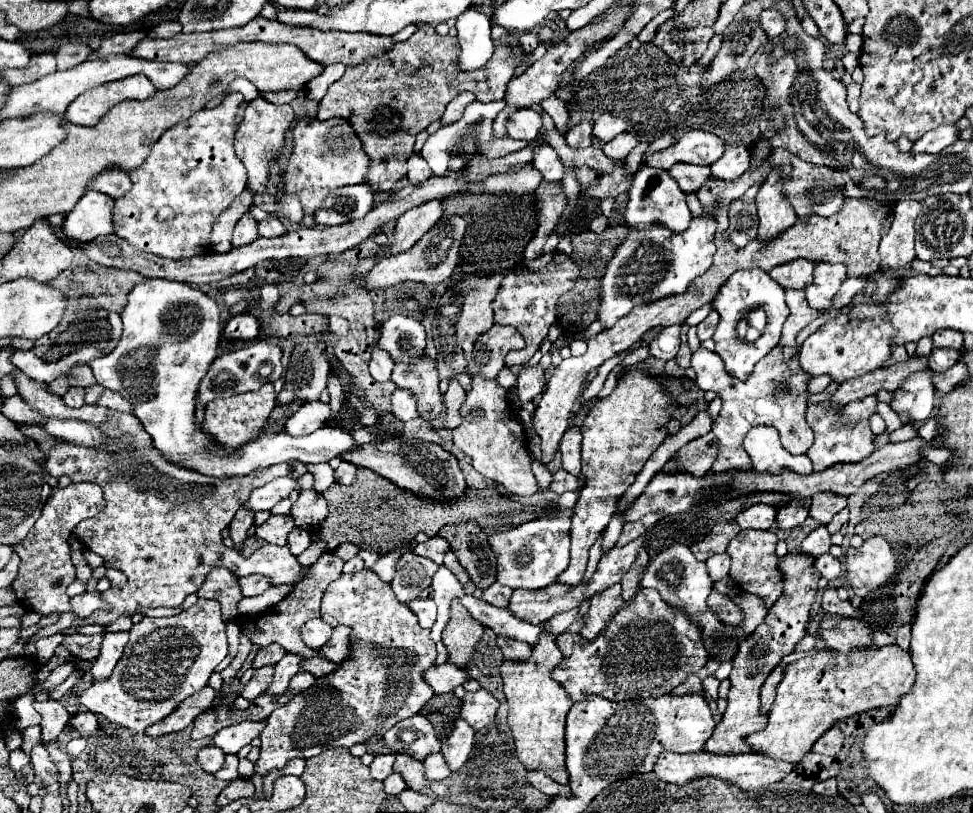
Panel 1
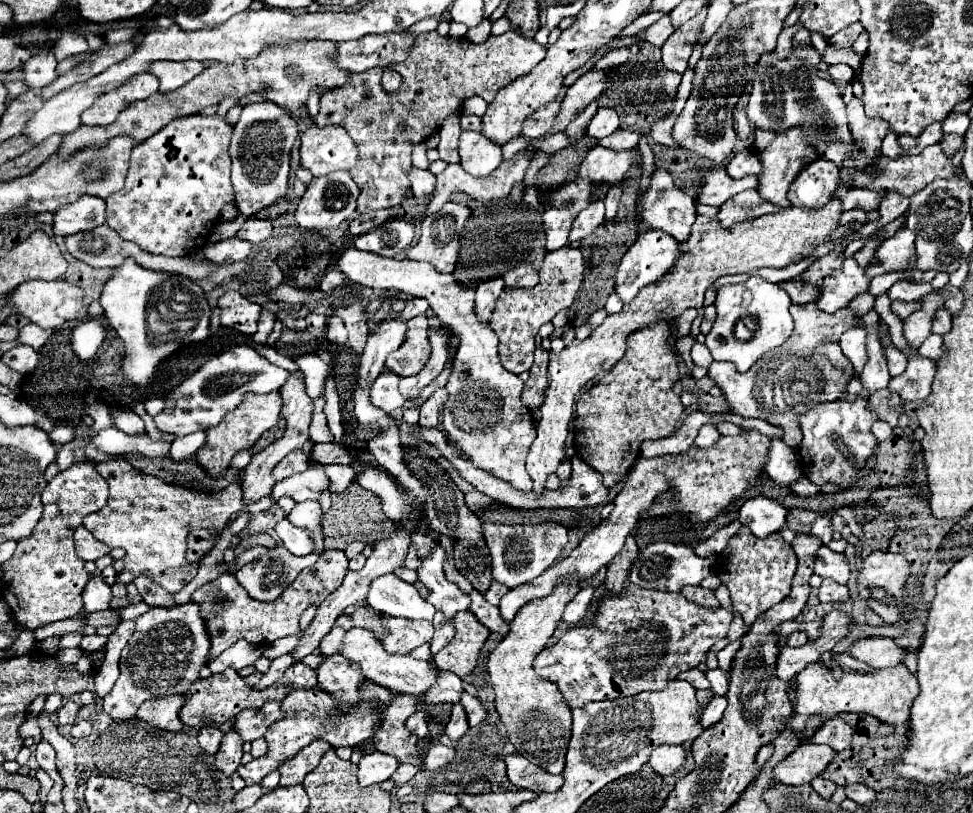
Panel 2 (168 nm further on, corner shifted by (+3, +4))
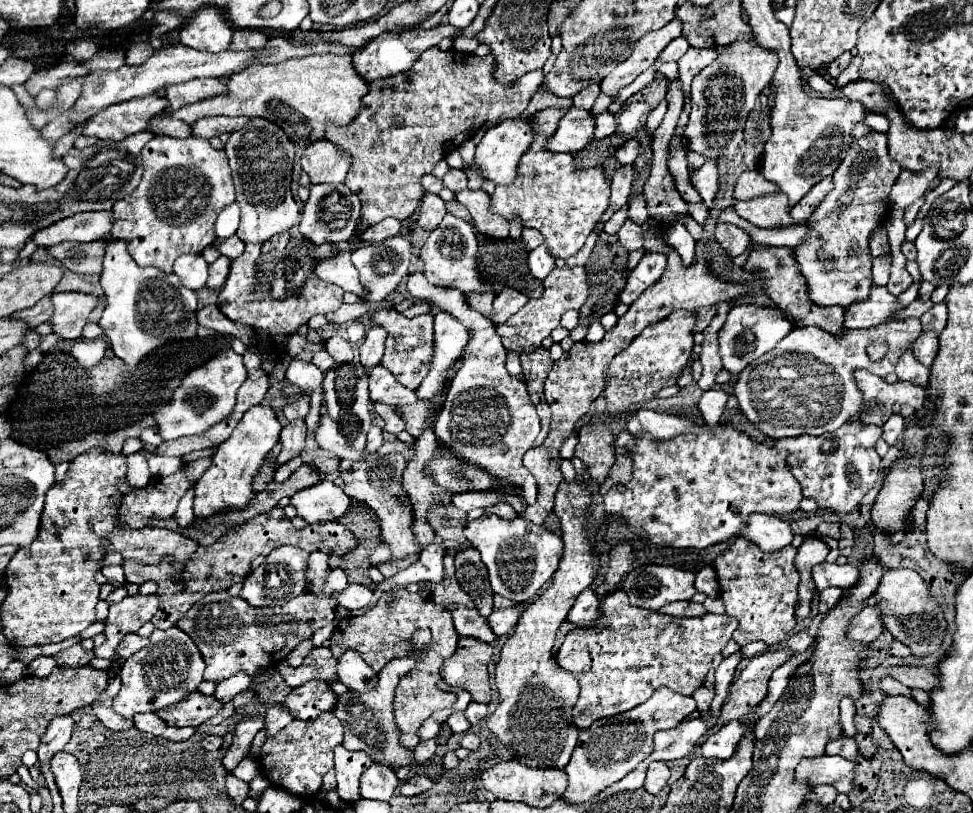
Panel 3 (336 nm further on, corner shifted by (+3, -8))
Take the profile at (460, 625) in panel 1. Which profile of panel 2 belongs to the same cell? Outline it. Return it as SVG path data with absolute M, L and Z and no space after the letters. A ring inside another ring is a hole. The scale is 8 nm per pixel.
M471 612L455 614L453 624L455 636L443 650L439 650L439 654L435 654L435 666L471 682L471 672L477 666L479 652L489 636L489 630Z

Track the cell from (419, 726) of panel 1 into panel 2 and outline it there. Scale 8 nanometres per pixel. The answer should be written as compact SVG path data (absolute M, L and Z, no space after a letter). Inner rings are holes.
M423 712L411 714L411 718L407 718L407 728L417 738L425 738L427 736L427 720L425 720L425 714Z

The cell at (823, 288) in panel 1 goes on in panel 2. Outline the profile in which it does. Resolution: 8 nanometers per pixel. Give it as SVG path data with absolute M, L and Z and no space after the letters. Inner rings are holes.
M845 258L843 270L839 270L839 274L823 278L823 284L819 286L821 294L815 300L815 306L825 312L837 312L845 308L851 298L867 292L869 282L871 278L865 278L865 270L859 268L853 258Z

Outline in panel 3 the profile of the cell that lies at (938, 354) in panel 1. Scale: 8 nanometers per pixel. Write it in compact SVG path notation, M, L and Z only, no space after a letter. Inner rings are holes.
M923 332L915 344L913 344L913 356L925 364L925 366L931 366L935 356L937 356L937 334L927 334Z

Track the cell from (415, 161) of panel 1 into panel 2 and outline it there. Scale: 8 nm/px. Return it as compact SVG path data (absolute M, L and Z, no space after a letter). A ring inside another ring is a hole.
M413 166L409 180L411 180L411 192L417 198L417 202L419 204L429 202L433 190L435 190L435 176L431 174L431 170L421 170L421 168Z

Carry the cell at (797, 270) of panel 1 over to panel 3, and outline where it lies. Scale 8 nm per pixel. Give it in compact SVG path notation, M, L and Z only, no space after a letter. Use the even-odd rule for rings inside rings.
M873 132L853 142L847 158L833 174L835 188L807 218L807 236L795 248L799 272L807 282L807 294L813 304L847 308L867 300L873 286L869 238L889 214L889 192L899 174L899 162L887 154L885 134Z

